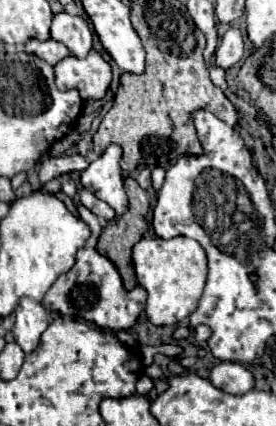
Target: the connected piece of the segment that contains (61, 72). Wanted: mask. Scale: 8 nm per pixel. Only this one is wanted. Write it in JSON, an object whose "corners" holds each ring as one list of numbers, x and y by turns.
{"corners":[[91,50,87,58,67,56,55,64,55,78,61,90,77,88,83,100,99,100,111,84,111,66,97,50]]}

